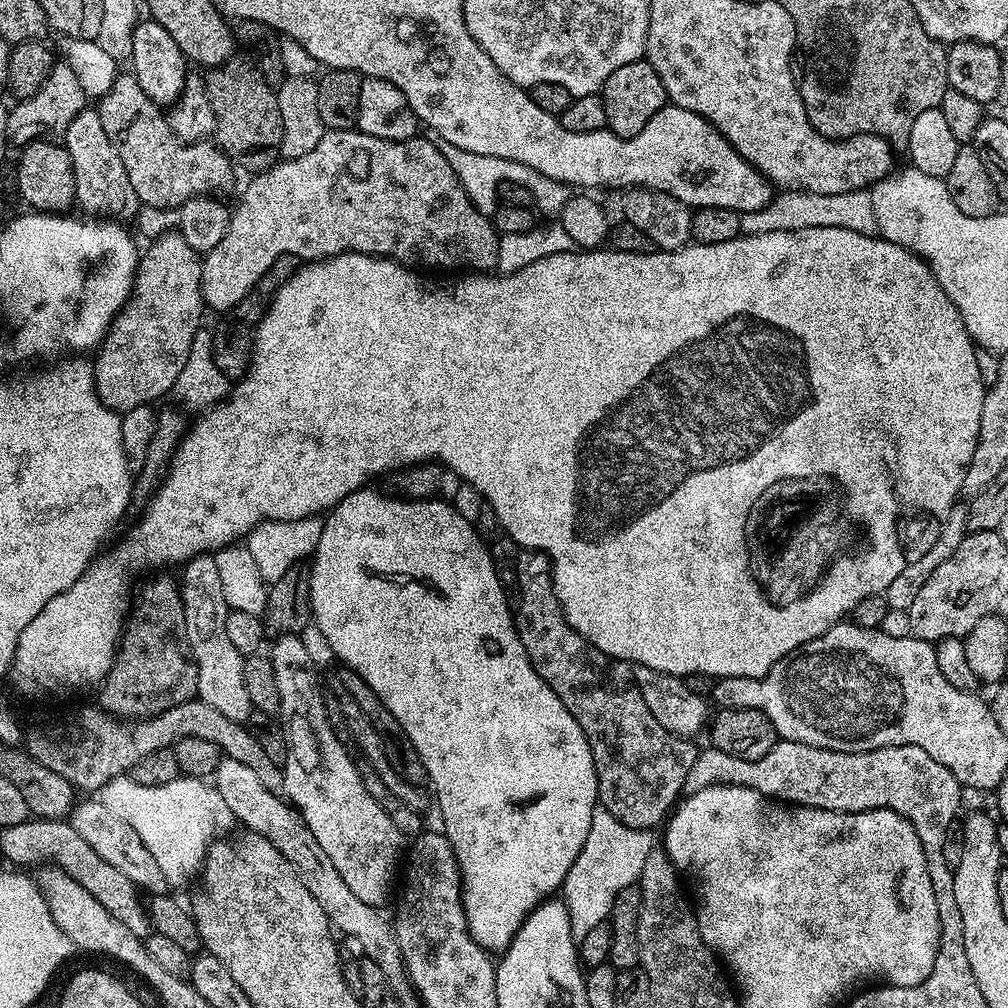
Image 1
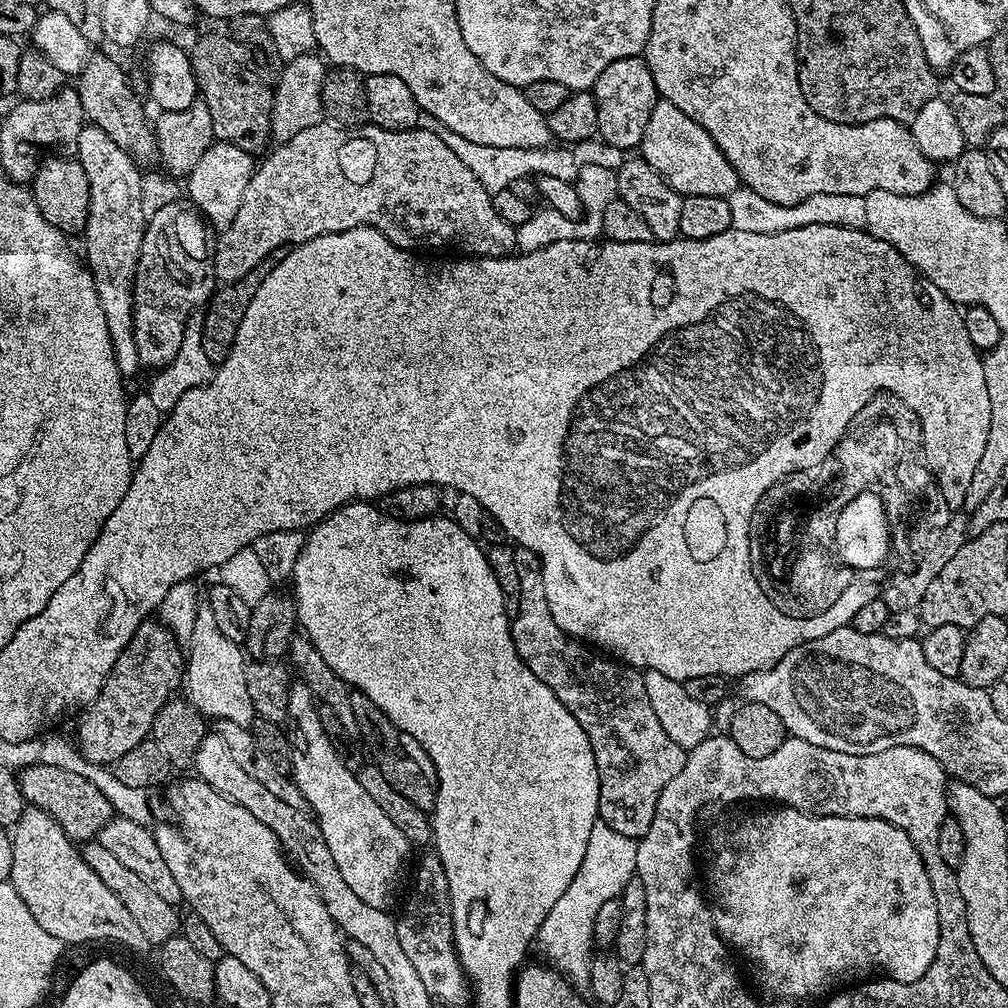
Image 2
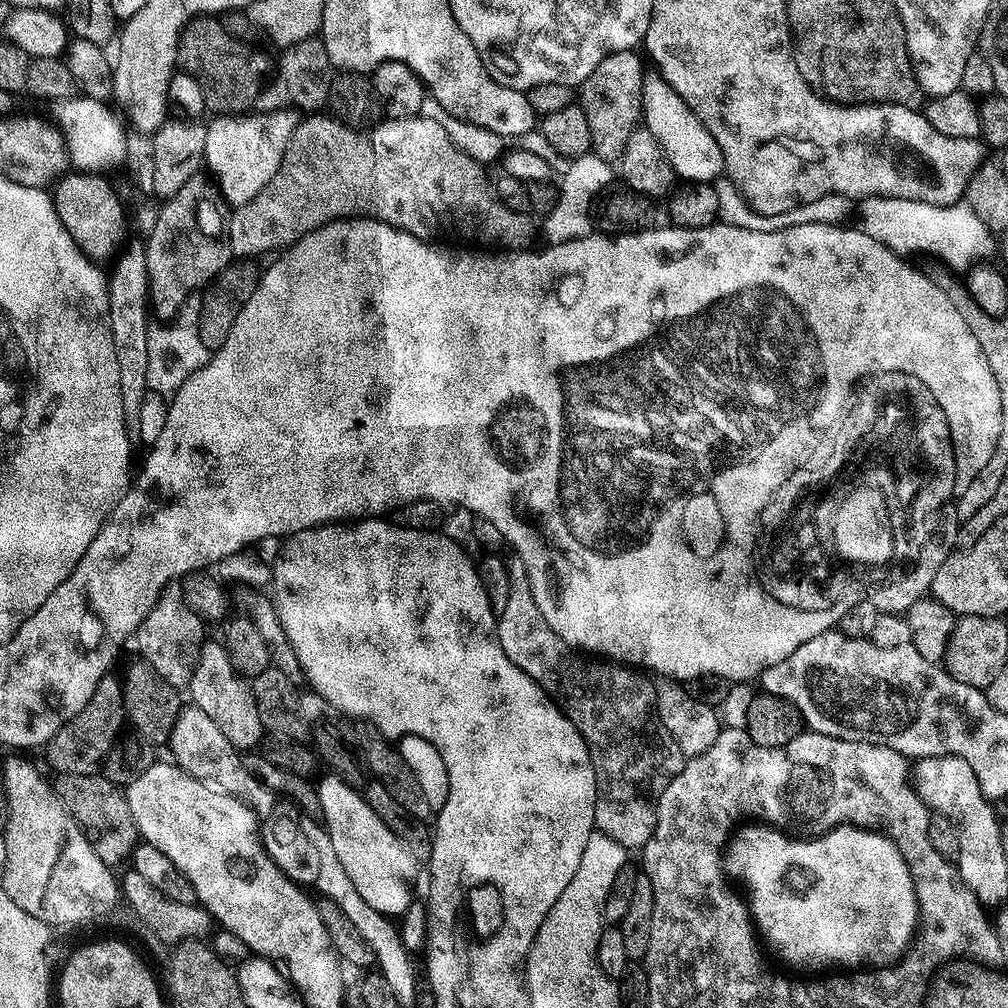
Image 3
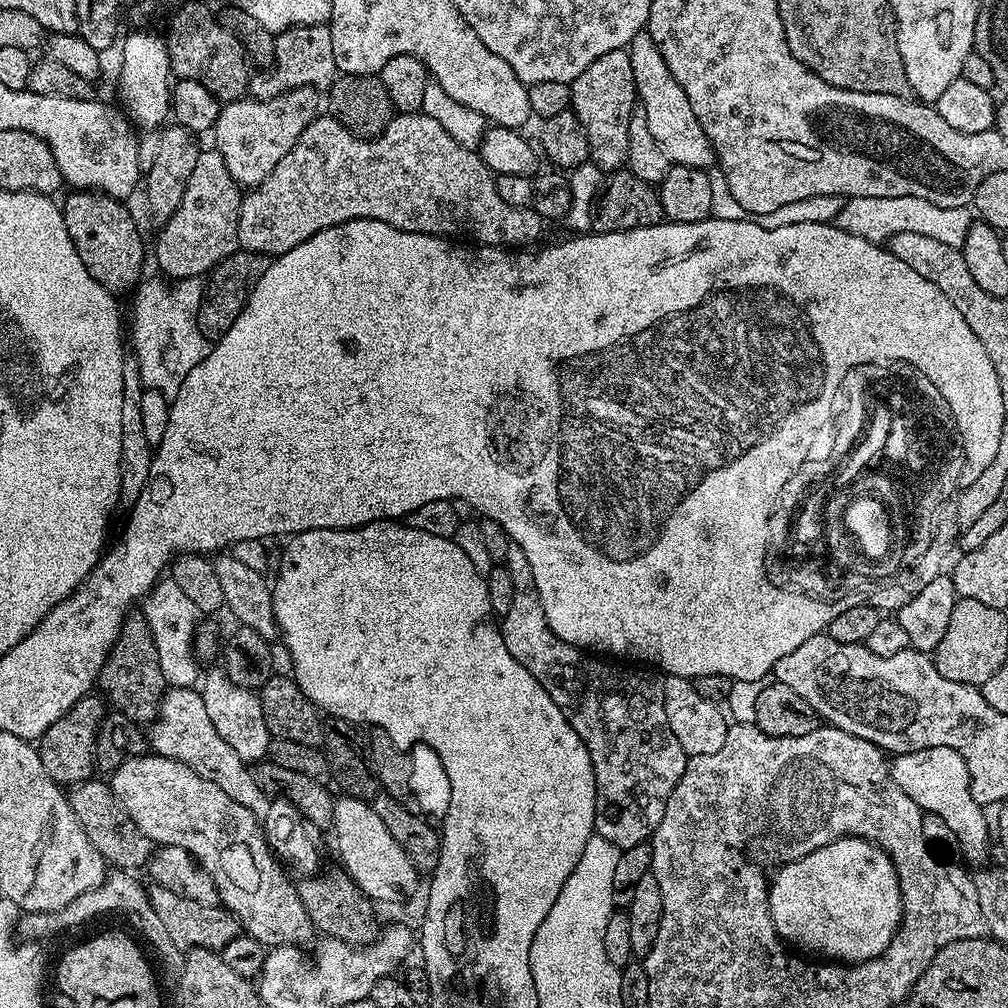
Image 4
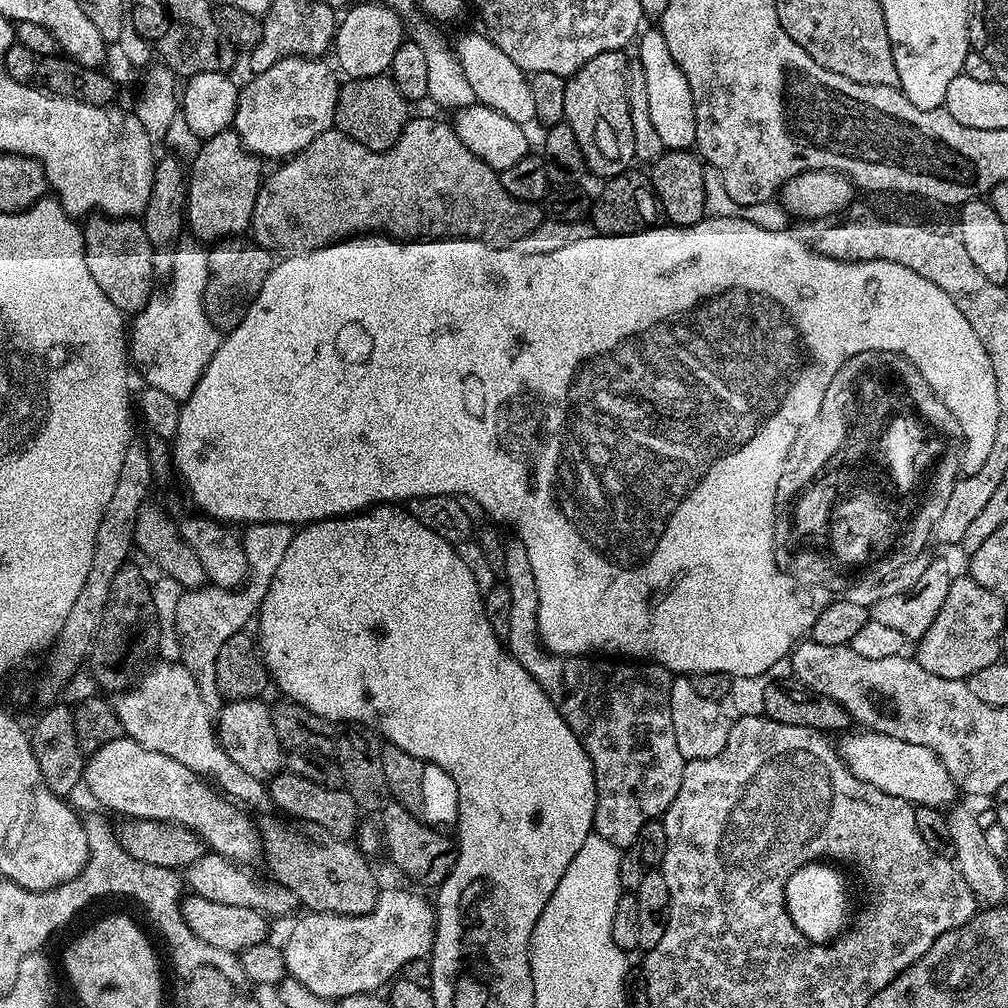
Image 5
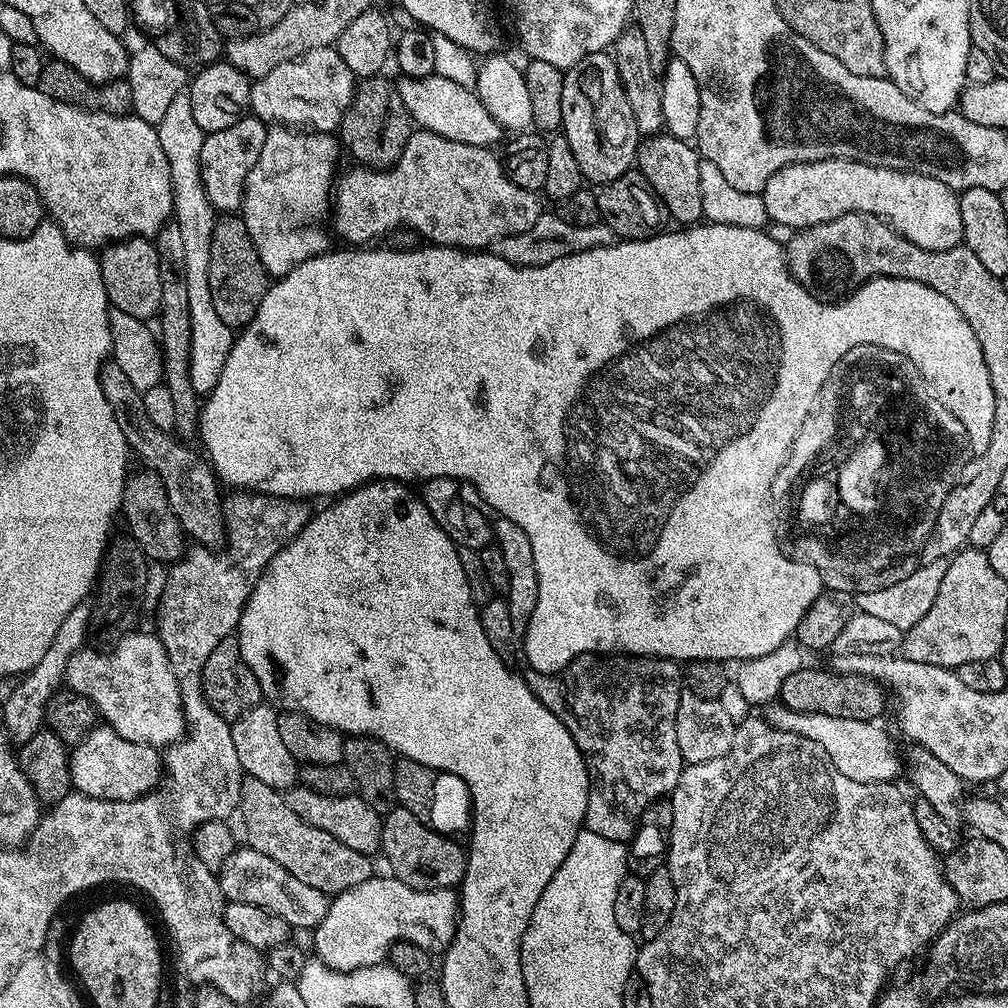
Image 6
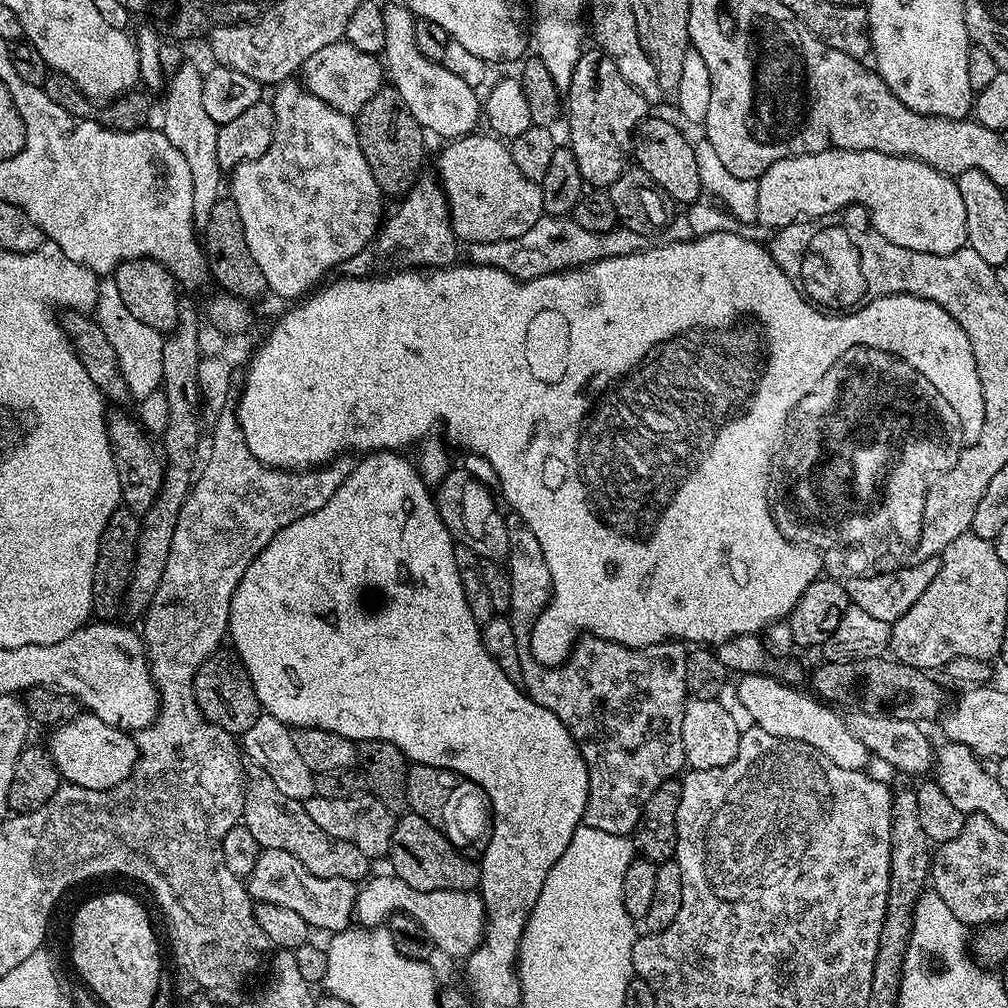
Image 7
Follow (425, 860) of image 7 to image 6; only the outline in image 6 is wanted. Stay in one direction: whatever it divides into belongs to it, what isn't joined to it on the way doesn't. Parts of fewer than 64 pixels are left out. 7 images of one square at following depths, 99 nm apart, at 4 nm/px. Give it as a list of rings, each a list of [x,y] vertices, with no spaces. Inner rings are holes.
[[[399,806],[383,813],[380,826],[380,852],[388,859],[391,875],[414,890],[429,892],[455,889],[464,880],[468,858],[451,835],[436,832],[430,823]]]

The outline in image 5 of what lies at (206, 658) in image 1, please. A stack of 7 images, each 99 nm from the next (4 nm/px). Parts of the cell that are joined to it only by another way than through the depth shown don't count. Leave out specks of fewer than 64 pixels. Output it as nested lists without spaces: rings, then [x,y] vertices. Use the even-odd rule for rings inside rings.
[[[263,699],[229,700],[219,709],[216,724],[220,745],[256,780],[267,781],[281,771],[286,764],[286,752],[280,743],[278,734],[274,734],[272,709]]]

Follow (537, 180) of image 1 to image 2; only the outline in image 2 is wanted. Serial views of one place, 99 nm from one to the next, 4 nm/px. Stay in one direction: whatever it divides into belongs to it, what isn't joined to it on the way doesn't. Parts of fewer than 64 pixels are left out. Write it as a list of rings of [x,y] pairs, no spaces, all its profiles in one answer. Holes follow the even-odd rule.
[[[421,112],[416,127],[430,130],[431,133],[441,136],[446,142],[446,146],[450,146],[450,150],[454,150],[454,154],[473,171],[474,176],[482,182],[482,186],[491,193],[509,188],[518,178],[528,176],[548,176],[575,183],[580,169],[580,162],[577,162],[571,153],[573,151],[562,146],[553,148],[484,146],[482,143],[472,142],[470,139],[462,138],[461,135],[452,132],[429,112]]]

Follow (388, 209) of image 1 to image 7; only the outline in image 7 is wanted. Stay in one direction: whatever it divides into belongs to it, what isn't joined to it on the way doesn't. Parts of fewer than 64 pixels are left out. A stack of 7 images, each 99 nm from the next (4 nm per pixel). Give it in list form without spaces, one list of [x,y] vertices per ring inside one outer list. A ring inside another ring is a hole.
[[[469,134],[445,143],[445,148],[440,152],[440,161],[436,164],[438,183],[448,200],[452,229],[456,232],[459,241],[468,240],[469,245],[519,240],[527,236],[530,226],[534,226],[534,222],[538,222],[540,217],[545,215],[542,190],[537,181],[526,178],[526,174],[518,170],[508,144],[503,139],[492,134],[478,135]]]

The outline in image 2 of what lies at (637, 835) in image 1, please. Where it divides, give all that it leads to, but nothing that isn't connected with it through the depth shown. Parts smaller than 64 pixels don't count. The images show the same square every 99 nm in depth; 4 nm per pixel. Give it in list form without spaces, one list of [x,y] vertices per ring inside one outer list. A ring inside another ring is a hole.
[[[598,822],[594,830],[590,830],[590,842],[586,842],[586,858],[582,858],[582,866],[578,866],[574,882],[566,886],[566,894],[554,902],[550,914],[546,914],[542,922],[538,948],[540,944],[541,954],[549,960],[545,961],[569,981],[587,981],[594,955],[594,918],[602,902],[617,899],[626,882],[630,882],[630,878],[636,875],[636,846],[637,841],[626,838],[626,834],[618,834],[618,830],[610,830],[610,826]]]

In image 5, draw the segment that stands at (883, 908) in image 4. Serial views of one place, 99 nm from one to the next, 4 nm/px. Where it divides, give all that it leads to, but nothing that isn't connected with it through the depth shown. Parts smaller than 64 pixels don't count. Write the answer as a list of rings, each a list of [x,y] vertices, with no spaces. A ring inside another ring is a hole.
[[[832,862],[807,864],[792,875],[784,887],[784,901],[794,926],[798,926],[801,934],[815,944],[826,944],[837,939],[850,924],[853,908],[848,897],[848,880],[836,868],[839,867]]]

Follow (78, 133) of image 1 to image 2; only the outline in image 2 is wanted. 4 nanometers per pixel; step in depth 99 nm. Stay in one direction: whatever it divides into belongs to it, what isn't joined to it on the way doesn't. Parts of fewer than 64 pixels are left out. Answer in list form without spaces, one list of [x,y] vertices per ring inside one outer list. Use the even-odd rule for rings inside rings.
[[[85,125],[79,134],[76,151],[76,158],[86,171],[91,192],[87,226],[82,233],[86,248],[84,258],[98,290],[119,372],[123,379],[130,380],[142,368],[134,339],[133,286],[136,284],[142,238],[147,228],[147,218],[142,209],[144,174],[137,161],[96,125]]]

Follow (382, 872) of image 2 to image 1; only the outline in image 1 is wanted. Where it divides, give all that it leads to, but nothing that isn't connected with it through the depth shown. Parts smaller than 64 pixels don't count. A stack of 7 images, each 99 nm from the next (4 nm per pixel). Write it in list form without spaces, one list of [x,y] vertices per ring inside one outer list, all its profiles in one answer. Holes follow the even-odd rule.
[[[296,634],[277,635],[270,651],[274,682],[278,682],[278,723],[288,743],[286,762],[282,766],[283,795],[300,813],[310,834],[318,838],[318,846],[326,850],[330,862],[334,862],[334,870],[342,874],[342,882],[350,886],[361,902],[383,909],[396,876],[402,837],[386,810],[366,790],[360,768],[347,752],[349,749],[335,736],[327,720],[326,692],[320,689],[316,660],[300,638]]]

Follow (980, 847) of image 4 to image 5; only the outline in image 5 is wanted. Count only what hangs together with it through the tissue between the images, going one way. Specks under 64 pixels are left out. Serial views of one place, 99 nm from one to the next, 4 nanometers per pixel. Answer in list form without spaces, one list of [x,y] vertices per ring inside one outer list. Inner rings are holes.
[[[856,730],[853,736],[847,736],[843,737],[844,741],[839,741],[838,751],[844,765],[862,782],[922,808],[944,810],[957,799],[956,783],[934,750],[914,746],[914,742],[902,742],[902,738],[890,738],[890,734],[867,730]]]

